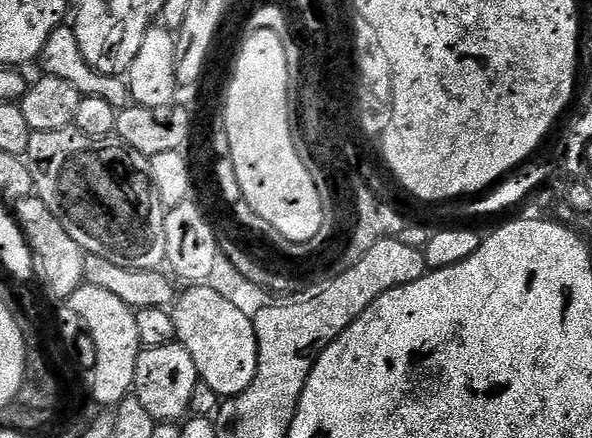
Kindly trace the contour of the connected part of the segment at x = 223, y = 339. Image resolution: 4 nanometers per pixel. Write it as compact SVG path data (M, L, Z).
M193 284L176 295L171 307L177 341L195 360L197 377L206 382L222 399L234 398L255 380L257 371L257 337L252 317L244 314L213 284Z

